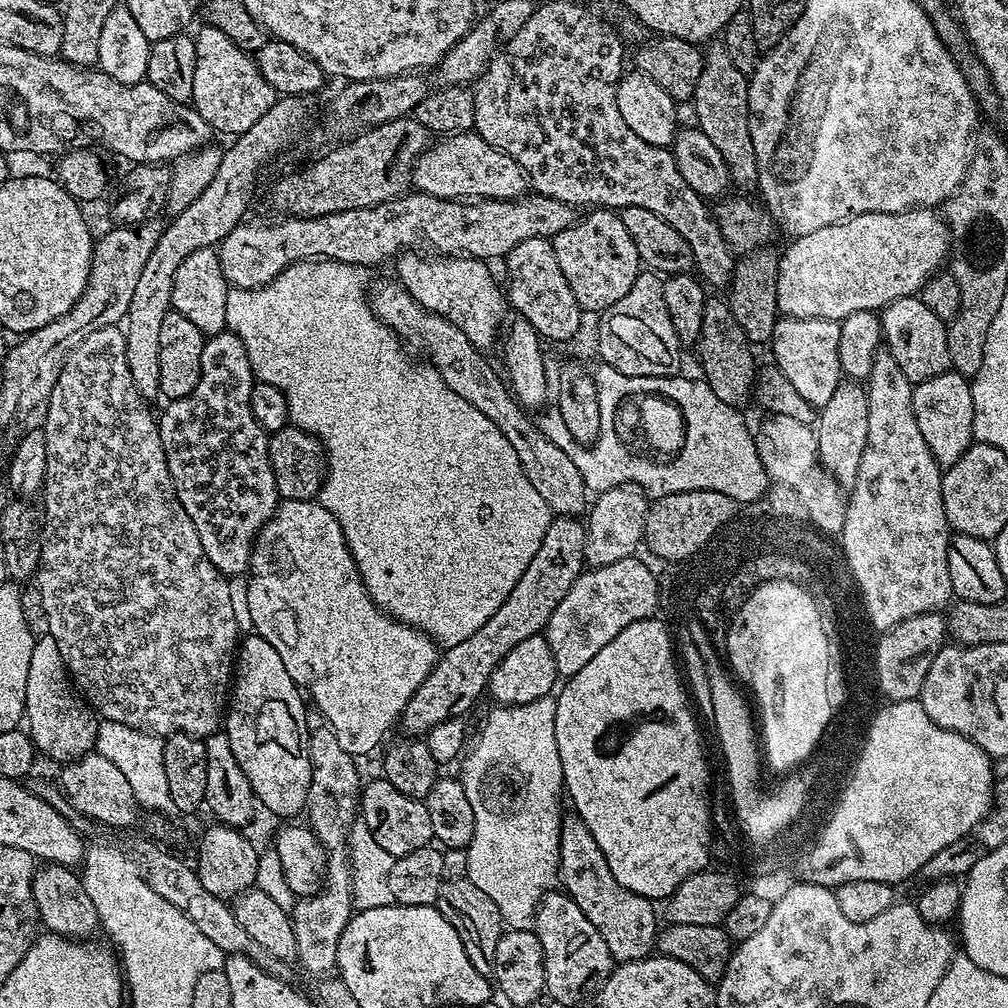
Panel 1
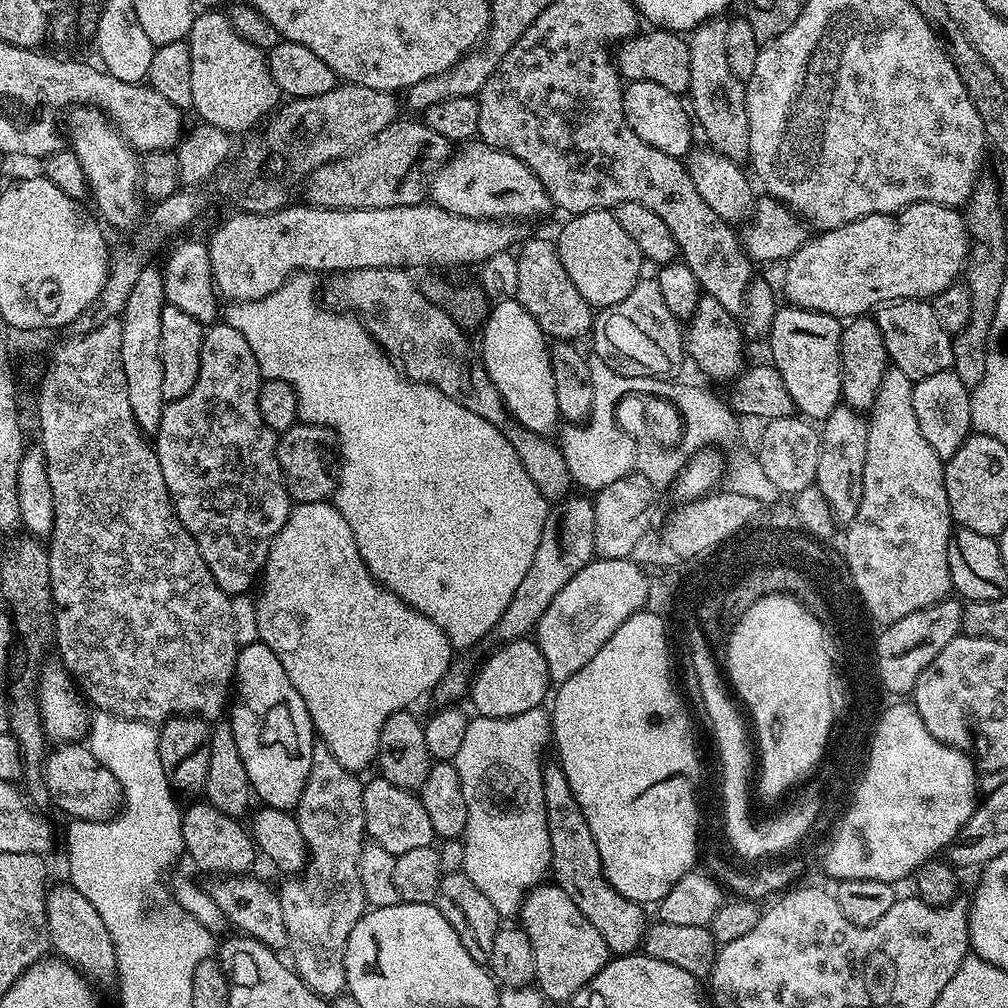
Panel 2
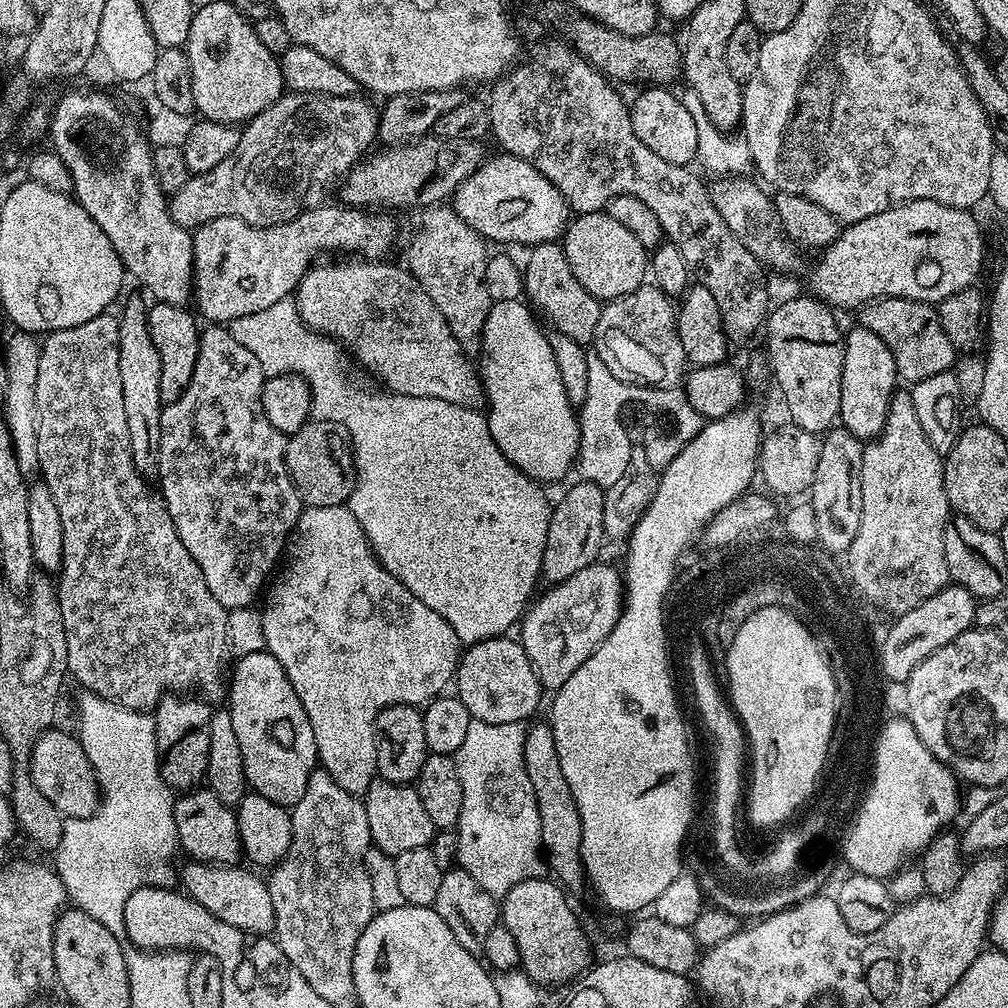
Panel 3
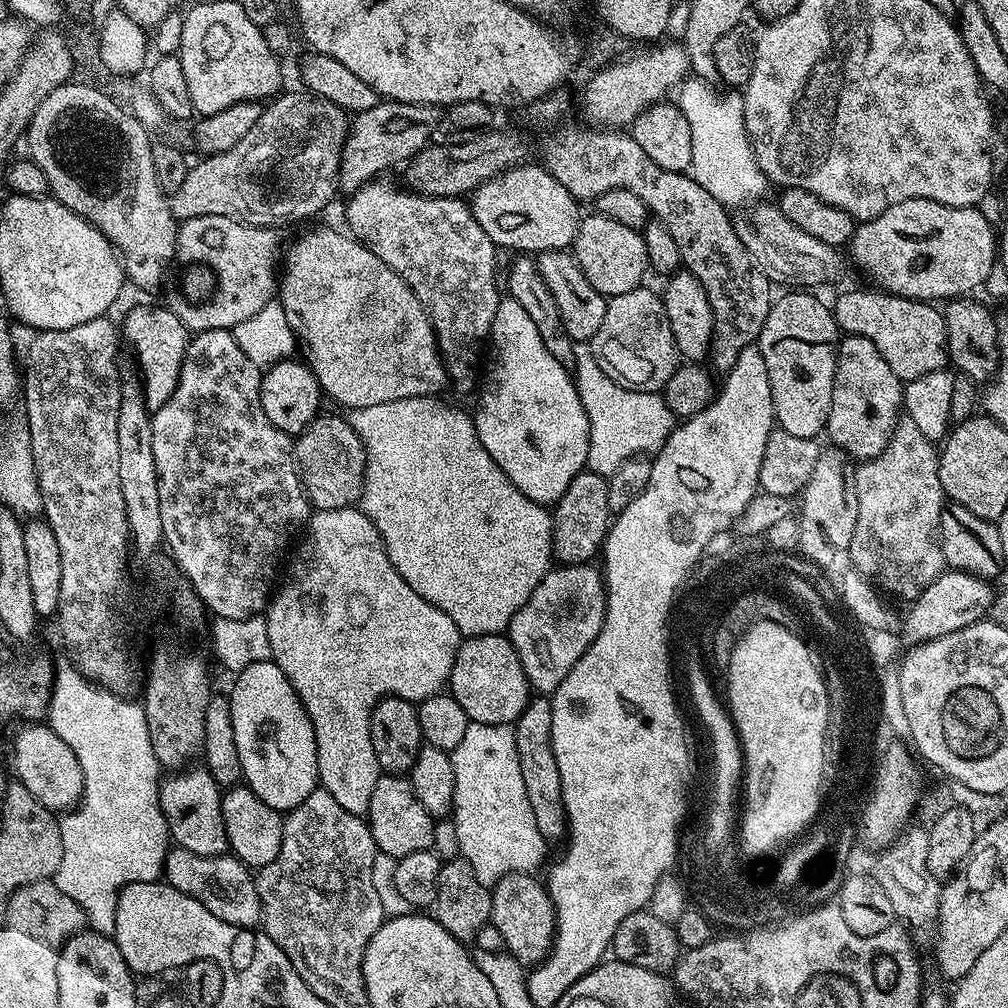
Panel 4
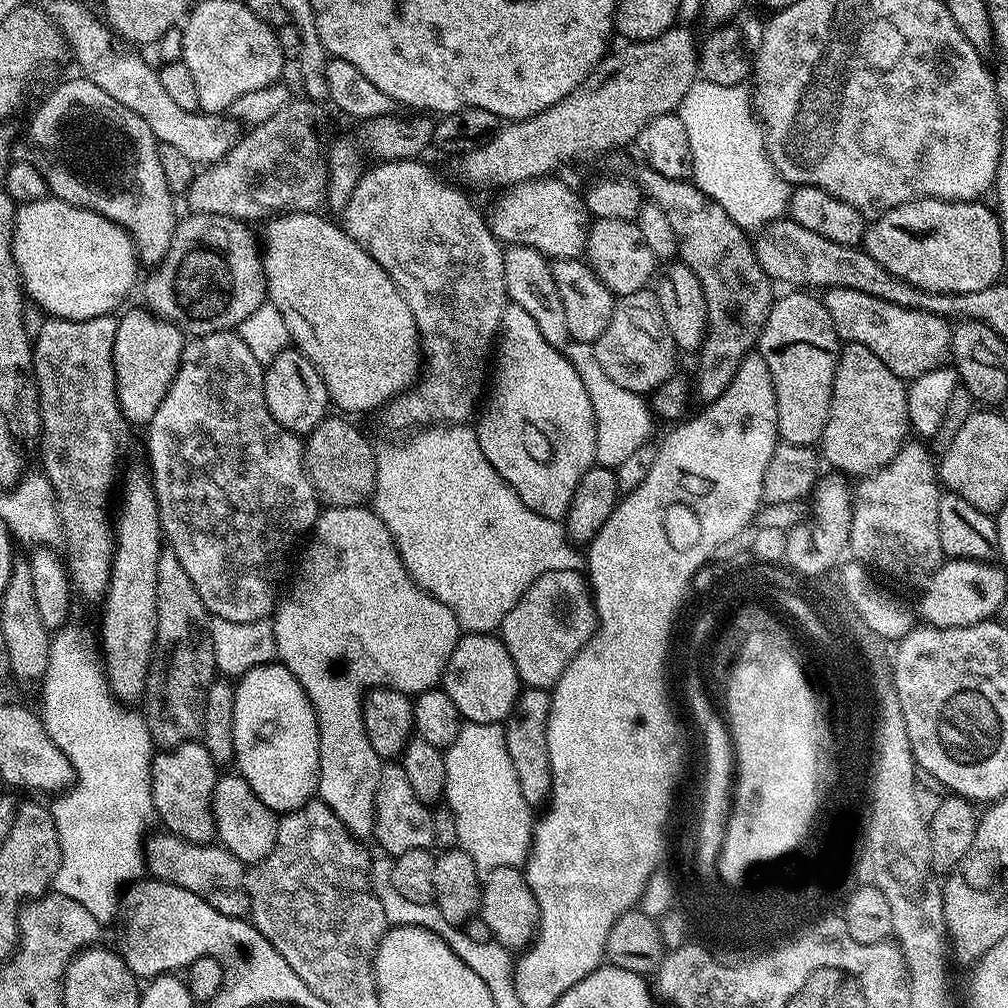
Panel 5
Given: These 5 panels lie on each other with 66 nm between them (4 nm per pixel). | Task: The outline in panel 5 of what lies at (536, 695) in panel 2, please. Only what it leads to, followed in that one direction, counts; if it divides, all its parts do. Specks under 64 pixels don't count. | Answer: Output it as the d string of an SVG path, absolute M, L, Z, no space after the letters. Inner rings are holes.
M486 632L461 635L454 646L454 654L450 654L450 662L446 662L442 687L469 724L499 724L507 720L522 691L510 650L506 650L499 635Z

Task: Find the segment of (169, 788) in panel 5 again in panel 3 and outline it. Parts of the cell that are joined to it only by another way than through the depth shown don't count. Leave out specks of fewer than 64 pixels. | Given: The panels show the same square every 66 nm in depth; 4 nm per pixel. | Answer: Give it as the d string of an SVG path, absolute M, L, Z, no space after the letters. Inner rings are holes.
M207 786L189 790L176 800L174 826L179 847L183 851L185 848L192 860L203 860L205 864L236 864L241 859L236 813L229 805L223 804Z

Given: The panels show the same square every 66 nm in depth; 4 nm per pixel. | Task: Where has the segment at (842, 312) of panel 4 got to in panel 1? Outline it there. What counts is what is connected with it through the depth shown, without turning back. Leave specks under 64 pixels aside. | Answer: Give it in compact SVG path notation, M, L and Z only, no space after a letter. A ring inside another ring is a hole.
M919 295L898 298L882 309L879 318L886 350L891 353L894 362L902 366L902 374L906 374L911 384L921 384L951 369L948 324L938 318L938 314L934 314L934 310L930 310Z

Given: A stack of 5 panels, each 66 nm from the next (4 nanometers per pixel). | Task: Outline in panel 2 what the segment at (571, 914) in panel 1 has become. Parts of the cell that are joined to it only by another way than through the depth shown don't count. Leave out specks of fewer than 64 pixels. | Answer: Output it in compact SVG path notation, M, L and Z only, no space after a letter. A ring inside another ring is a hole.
M541 882L528 891L518 913L518 924L526 938L530 938L530 946L534 950L535 983L549 1001L571 1001L578 990L585 988L608 965L610 953L606 942L602 942L602 934L590 926L590 918L586 918L586 914L574 906L574 898L570 898L570 894L566 894L566 890L559 888L555 882Z

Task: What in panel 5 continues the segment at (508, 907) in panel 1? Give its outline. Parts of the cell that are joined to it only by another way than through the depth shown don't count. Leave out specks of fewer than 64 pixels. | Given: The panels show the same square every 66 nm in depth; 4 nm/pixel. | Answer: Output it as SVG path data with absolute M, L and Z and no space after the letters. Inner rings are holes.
M461 723L458 738L444 752L444 761L444 800L454 814L454 826L458 826L458 847L470 854L474 866L484 874L502 866L520 868L527 864L532 851L534 812L522 798L518 774L514 774L514 762L510 762L510 750L506 750L503 723Z

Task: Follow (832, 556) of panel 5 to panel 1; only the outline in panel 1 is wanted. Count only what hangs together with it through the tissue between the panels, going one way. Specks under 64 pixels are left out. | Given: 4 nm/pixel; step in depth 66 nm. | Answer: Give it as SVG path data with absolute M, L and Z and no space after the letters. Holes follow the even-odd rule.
M842 382L838 390L819 409L814 425L818 442L819 463L824 471L835 477L841 488L850 490L856 485L858 466L862 462L862 450L866 450L866 434L870 434L870 402L868 389L856 382Z

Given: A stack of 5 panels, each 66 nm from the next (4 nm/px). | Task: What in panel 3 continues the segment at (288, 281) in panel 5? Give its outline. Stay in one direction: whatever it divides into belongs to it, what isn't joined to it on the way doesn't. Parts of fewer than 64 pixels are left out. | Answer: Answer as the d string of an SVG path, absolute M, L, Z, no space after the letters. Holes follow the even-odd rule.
M363 258L333 260L336 260L333 264L320 262L309 268L294 293L296 308L313 332L321 332L323 336L331 336L342 342L351 355L352 352L356 355L362 367L376 372L387 391L403 396L442 398L442 402L454 402L463 408L480 410L485 407L484 381L480 379L477 365L468 361L471 360L469 353L465 352L452 333L446 318L442 318L442 310L434 306L430 294L426 294L407 267Z

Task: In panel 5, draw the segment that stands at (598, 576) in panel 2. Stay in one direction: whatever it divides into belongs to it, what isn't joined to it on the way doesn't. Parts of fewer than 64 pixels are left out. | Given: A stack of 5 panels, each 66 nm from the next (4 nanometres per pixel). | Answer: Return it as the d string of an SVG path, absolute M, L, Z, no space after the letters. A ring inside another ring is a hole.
M554 570L550 574L542 574L522 594L522 598L506 614L498 629L498 635L503 640L506 650L510 650L510 658L514 658L514 666L520 675L521 685L530 688L556 687L558 678L570 666L570 662L586 646L586 642L596 632L596 602L592 598L592 589L585 573L580 570Z

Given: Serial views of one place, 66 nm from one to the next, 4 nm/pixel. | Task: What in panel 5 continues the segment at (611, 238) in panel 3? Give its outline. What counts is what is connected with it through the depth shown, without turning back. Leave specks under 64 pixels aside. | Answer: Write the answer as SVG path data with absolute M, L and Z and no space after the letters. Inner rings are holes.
M618 218L591 221L588 229L586 262L616 298L645 291L653 283L658 272L656 255L654 250L650 250L650 246L646 246L642 230L638 230L635 222Z

